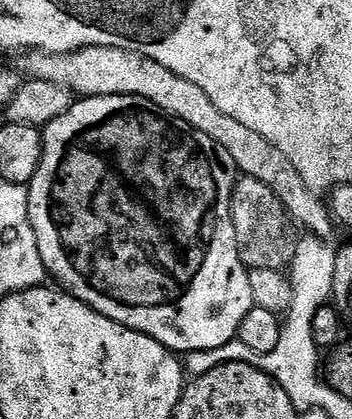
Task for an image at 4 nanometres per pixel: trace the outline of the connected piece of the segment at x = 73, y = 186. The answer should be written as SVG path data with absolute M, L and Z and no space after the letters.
M107 95L74 100L73 106L66 113L44 126L41 162L27 186L30 227L48 276L53 279L58 277L68 292L84 301L96 313L102 313L129 329L138 329L178 354L205 352L231 343L238 336L244 317L254 308L251 285L248 283L250 270L240 262L237 254L236 227L230 213L235 190L233 173L235 174L233 160L220 145L215 144L207 135L174 123L141 97Z

